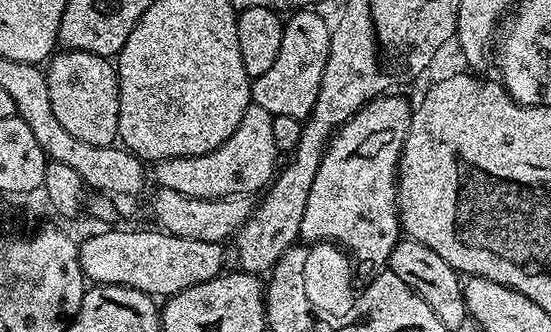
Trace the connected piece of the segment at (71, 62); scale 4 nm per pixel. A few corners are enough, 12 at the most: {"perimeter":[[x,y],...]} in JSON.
{"perimeter":[[61,49],[50,108],[86,144],[113,145],[120,77],[101,54]]}

